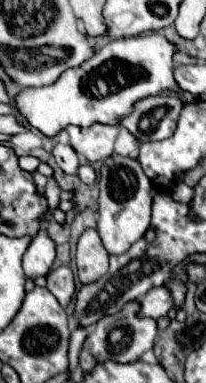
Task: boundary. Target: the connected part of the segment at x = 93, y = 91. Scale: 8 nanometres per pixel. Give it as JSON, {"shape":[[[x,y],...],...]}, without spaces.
{"shape":[[[159,32],[111,40],[87,62],[61,74],[55,84],[23,88],[23,92],[17,96],[17,108],[23,116],[27,116],[29,124],[41,130],[45,136],[55,136],[69,124],[119,124],[119,120],[131,112],[133,104],[145,96],[155,96],[165,90],[183,94],[183,90],[177,86],[177,80],[173,78],[173,66],[177,66],[173,62],[175,52],[177,46]]]}

